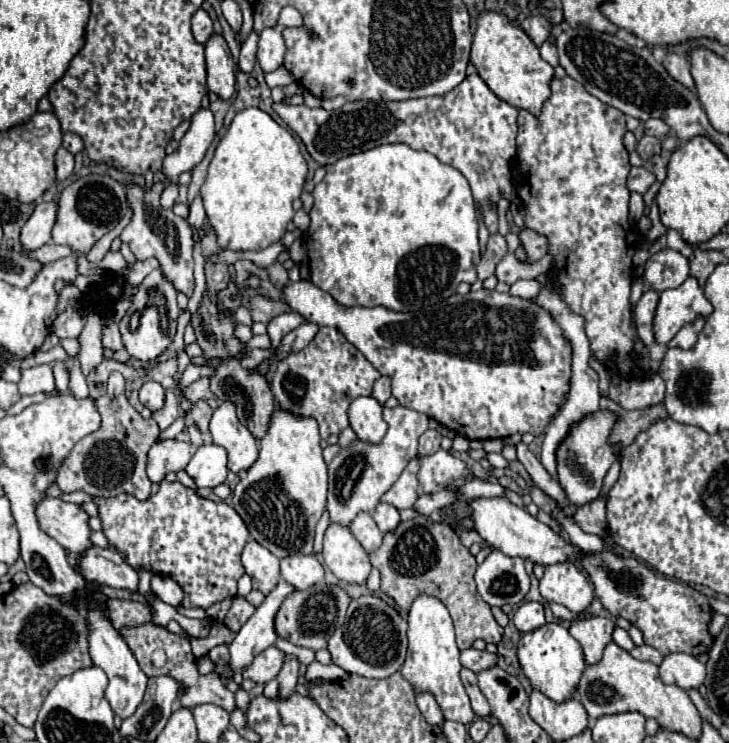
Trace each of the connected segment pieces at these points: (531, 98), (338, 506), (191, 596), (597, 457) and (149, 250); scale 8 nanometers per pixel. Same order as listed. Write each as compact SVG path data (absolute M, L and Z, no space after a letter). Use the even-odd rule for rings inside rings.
M493 11L481 13L471 45L471 61L481 79L499 99L539 117L543 103L551 97L549 83L553 79L553 67L541 59L539 49L521 27L513 25L505 15Z
M383 407L383 419L389 423L389 431L381 443L369 445L355 441L351 447L341 449L329 463L329 497L327 511L331 523L347 527L357 513L375 511L383 493L399 479L407 463L417 457L417 439L429 429L429 417L425 413L407 407Z
M161 481L159 491L147 501L137 501L131 495L115 499L95 497L103 533L109 545L117 549L131 567L147 567L155 575L169 575L183 591L183 607L203 607L237 595L237 579L245 573L241 551L249 531L237 511L225 501L213 503L183 487L179 481Z
M599 409L595 413L587 413L587 417L581 417L575 425L571 425L569 435L559 443L555 457L557 457L557 479L559 485L563 485L563 491L567 493L567 499L575 507L583 507L593 503L601 497L603 479L609 471L609 467L621 459L621 447L609 443L609 435L613 425L619 421L619 415L607 409Z
M135 183L127 185L127 197L133 207L133 219L123 229L121 241L129 245L133 255L137 259L149 259L157 257L159 265L165 273L165 277L175 285L177 291L185 293L187 297L193 295L195 281L193 281L193 229L187 223L187 219L177 217L171 209L163 209L159 205L159 195L165 189L163 183L153 185L151 191L143 191Z

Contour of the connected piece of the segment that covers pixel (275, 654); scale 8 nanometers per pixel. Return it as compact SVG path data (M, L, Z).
M271 645L271 649L265 649L263 653L259 653L259 657L255 657L255 661L243 671L243 677L253 679L255 683L267 683L279 675L283 661L285 653Z

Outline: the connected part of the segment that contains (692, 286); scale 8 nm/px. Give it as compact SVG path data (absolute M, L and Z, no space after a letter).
M687 277L683 285L663 291L653 323L657 343L667 345L683 325L695 321L697 317L709 317L711 309L713 305L703 295L695 277Z

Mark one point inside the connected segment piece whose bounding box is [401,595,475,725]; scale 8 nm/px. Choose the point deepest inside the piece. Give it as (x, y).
(432, 666)

